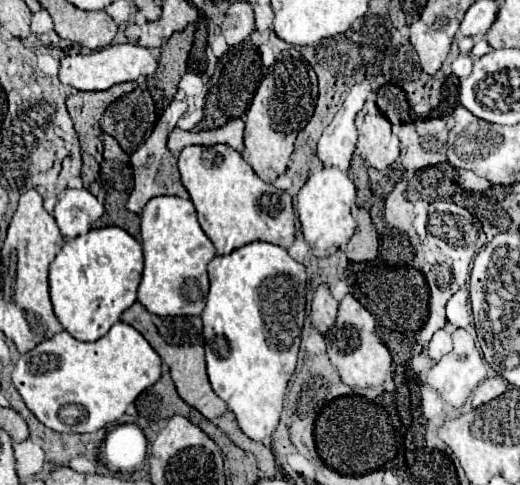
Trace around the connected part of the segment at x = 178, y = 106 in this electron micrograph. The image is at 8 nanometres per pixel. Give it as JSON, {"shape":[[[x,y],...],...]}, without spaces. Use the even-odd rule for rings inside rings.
{"shape":[[[173,99],[172,103],[166,107],[166,111],[159,116],[158,123],[152,131],[152,135],[146,139],[146,143],[142,143],[134,155],[130,157],[132,161],[132,171],[134,171],[134,189],[130,193],[130,199],[126,203],[128,211],[140,213],[144,209],[144,205],[158,195],[178,195],[178,197],[189,198],[188,191],[184,189],[182,181],[180,181],[180,173],[178,173],[178,165],[176,165],[176,157],[168,151],[166,153],[166,139],[177,125],[178,120],[187,111],[187,104],[184,101]],[[164,155],[164,157],[162,157]]]}

